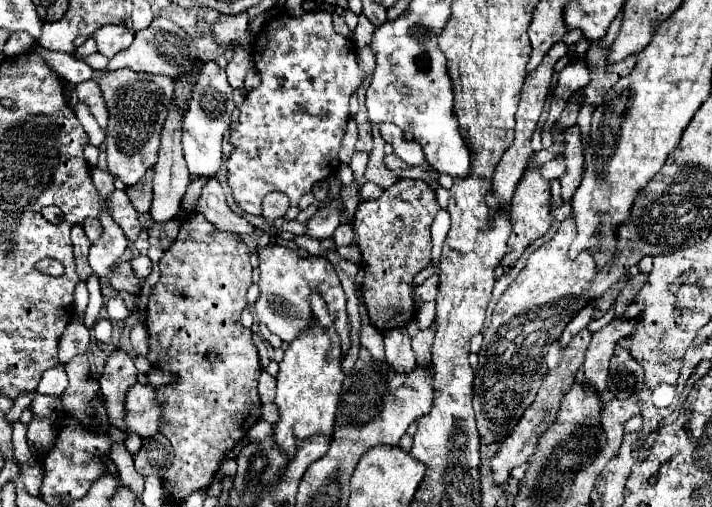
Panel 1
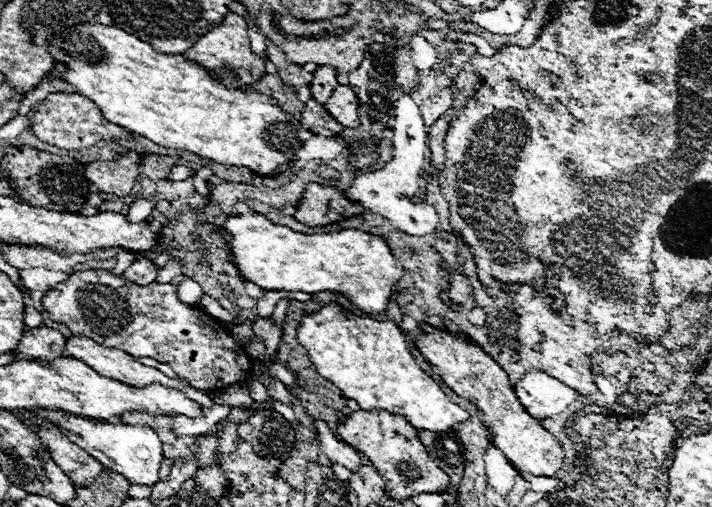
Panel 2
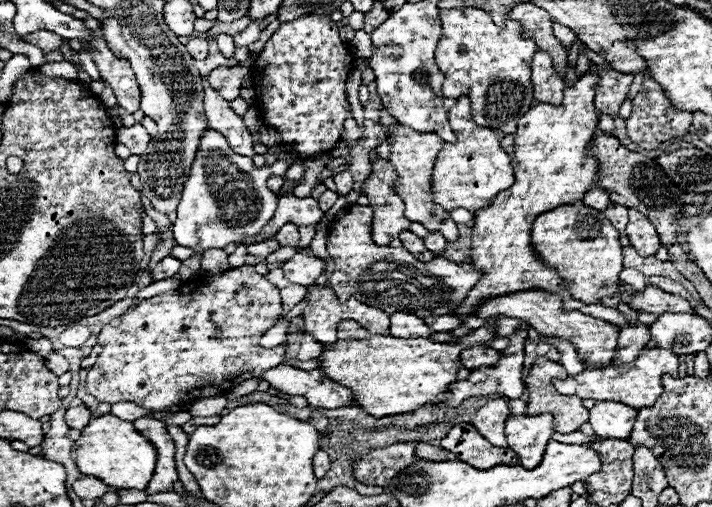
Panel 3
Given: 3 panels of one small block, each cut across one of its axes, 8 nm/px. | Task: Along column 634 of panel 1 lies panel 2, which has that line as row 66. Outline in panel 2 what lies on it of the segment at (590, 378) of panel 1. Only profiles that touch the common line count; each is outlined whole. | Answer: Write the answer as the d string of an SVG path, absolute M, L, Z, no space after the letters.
M318 66L314 72L314 78L310 82L312 98L316 98L320 104L324 104L332 96L336 86L338 86L336 72L330 66Z

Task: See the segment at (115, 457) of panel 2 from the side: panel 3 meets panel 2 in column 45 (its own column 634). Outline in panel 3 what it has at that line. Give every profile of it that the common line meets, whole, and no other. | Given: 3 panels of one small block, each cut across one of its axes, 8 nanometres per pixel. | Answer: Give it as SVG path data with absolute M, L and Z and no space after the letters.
M596 402L594 408L590 408L590 420L594 434L602 438L616 438L626 440L632 432L634 420L638 410L620 404L620 402Z

